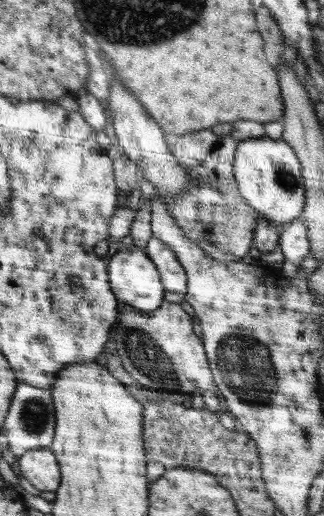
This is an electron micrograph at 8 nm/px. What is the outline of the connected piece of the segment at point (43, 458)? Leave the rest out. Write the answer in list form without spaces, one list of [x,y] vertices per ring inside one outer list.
[[[50,447],[26,451],[17,460],[17,469],[41,491],[55,491],[59,487],[59,465]]]

